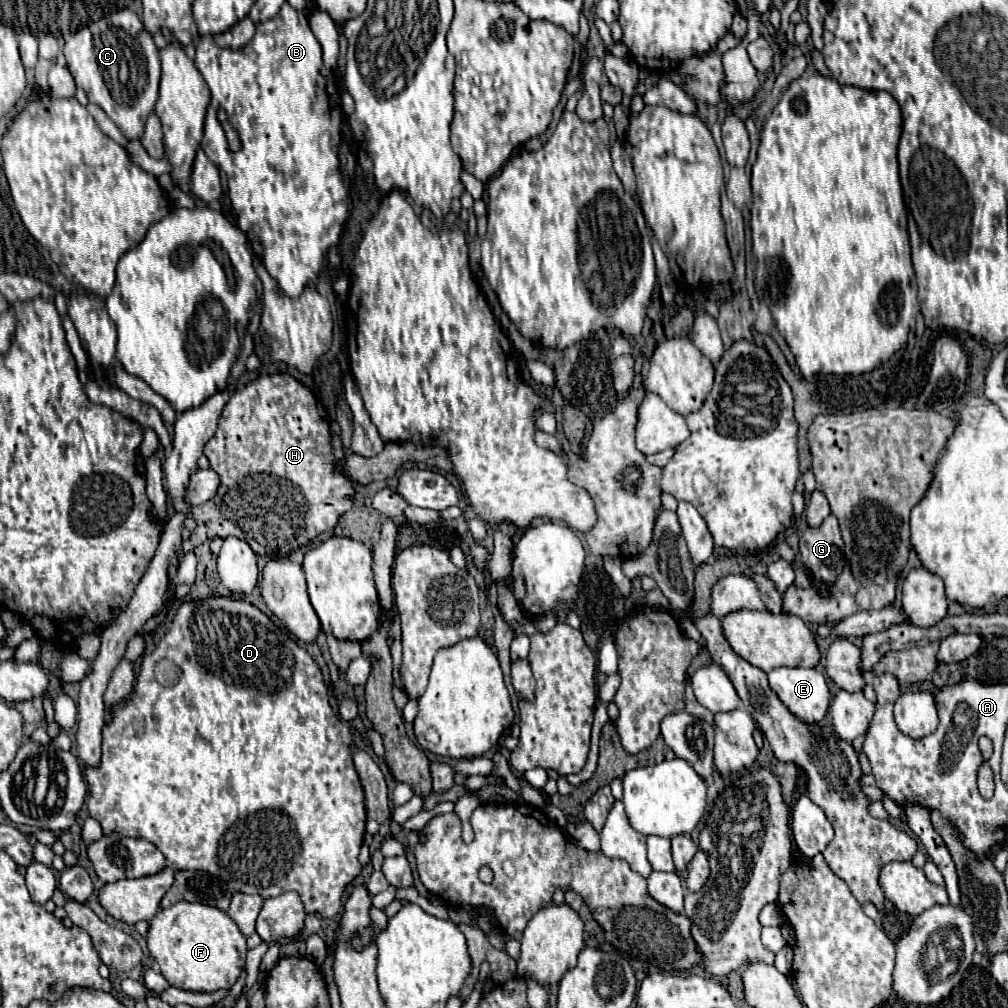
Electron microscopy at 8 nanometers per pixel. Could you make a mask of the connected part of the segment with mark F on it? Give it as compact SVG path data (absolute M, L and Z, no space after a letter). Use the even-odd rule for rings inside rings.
M177 902L161 908L149 922L147 948L171 986L193 992L231 988L245 966L247 954L245 936L237 924L225 912L201 902Z

